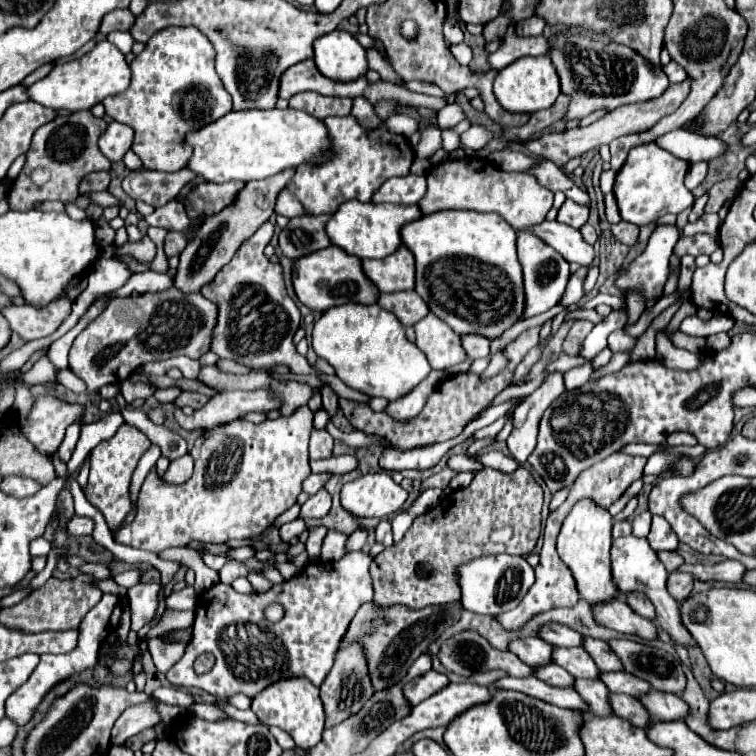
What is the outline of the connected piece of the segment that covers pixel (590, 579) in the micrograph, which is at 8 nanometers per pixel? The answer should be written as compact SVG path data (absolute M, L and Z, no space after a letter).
M579 500L567 514L557 538L557 552L561 560L569 566L581 598L589 604L599 604L617 596L617 588L611 582L611 560L609 560L611 526L613 516L609 514L607 508L593 504L593 500Z

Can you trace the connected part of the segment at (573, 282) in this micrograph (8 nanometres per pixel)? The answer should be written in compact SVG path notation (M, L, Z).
M580 267L575 273L571 274L560 301L561 305L570 306L571 304L577 304L585 296L583 282L585 282L587 272L588 268Z

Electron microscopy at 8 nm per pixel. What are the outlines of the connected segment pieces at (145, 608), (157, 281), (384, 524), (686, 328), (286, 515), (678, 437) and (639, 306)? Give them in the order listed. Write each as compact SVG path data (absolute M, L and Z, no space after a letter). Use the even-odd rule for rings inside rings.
M155 582L135 584L128 589L127 598L132 612L132 628L139 630L149 624L159 608L160 584Z
M149 270L149 272L133 274L123 288L111 292L109 296L129 296L131 292L139 292L139 294L141 292L159 292L169 286L173 286L173 280L167 274L159 274L159 272Z
M387 518L377 524L375 532L377 532L377 542L383 542L385 546L393 544L393 530L391 530L391 522Z
M693 314L683 318L679 330L683 334L717 334L717 332L725 332L734 326L734 319L727 316L721 316L721 320L701 320L699 316Z
M295 504L294 506L292 506L292 508L281 514L271 525L271 527L273 529L279 529L283 524L297 519L300 514L300 508L301 508L300 505Z
M675 432L675 434L671 434L669 438L667 438L667 444L687 444L687 446L693 446L693 444L697 444L697 440L693 438L693 436L689 436L687 432Z
M631 292L627 296L627 308L629 308L629 324L633 324L641 316L641 312L645 310L645 302L637 292Z

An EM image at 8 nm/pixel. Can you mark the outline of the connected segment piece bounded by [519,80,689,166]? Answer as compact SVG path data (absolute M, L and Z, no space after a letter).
M685 80L681 84L669 84L669 88L657 100L647 100L647 102L641 102L641 104L627 104L627 106L615 108L613 112L609 112L601 120L593 122L591 126L571 128L571 130L563 130L563 132L551 132L551 134L543 134L537 140L525 140L525 142L519 142L519 144L523 144L531 154L547 158L547 160L555 162L557 166L563 166L565 162L581 156L583 152L589 152L589 150L593 150L601 144L611 144L615 138L649 130L657 120L675 112L683 104L685 96L689 96L689 80Z

